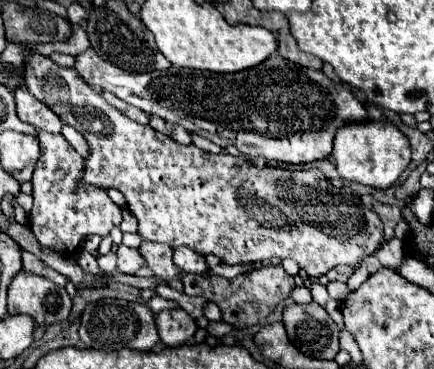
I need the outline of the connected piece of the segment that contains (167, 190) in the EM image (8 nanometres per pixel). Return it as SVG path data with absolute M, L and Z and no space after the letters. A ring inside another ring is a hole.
M28 55L26 57L26 85L28 85L28 91L40 99L42 103L46 103L58 117L62 123L68 123L72 125L76 131L80 131L84 135L84 139L88 141L90 145L90 155L86 157L84 161L84 175L80 179L80 185L94 185L94 187L102 187L102 189L108 189L108 187L116 187L124 199L126 199L126 205L128 209L134 213L134 217L138 219L138 235L144 239L144 241L156 241L156 243L174 243L174 245L168 245L172 249L180 247L180 245L186 245L186 247L192 247L198 255L216 255L224 265L238 265L238 263L250 263L250 261L268 261L270 257L290 257L294 259L306 273L308 277L320 277L320 275L326 275L332 267L336 265L350 265L350 267L356 267L364 257L372 255L382 243L384 243L384 225L380 221L380 217L372 211L372 209L352 209L350 205L362 205L360 197L358 195L340 195L338 189L334 189L330 185L330 181L324 177L324 173L320 169L302 169L302 167L270 167L270 165L264 165L264 167L258 167L250 161L240 161L240 157L232 157L228 153L206 153L194 145L180 145L176 143L174 139L166 137L164 133L158 133L154 131L150 125L140 125L132 119L128 119L126 115L122 115L120 111L116 111L116 107L112 107L110 103L106 103L102 99L102 95L98 91L94 91L92 87L88 87L88 83L84 83L84 79L80 79L80 75L76 75L74 69L64 69L64 67L58 67L54 65L48 57L42 57L42 55Z

